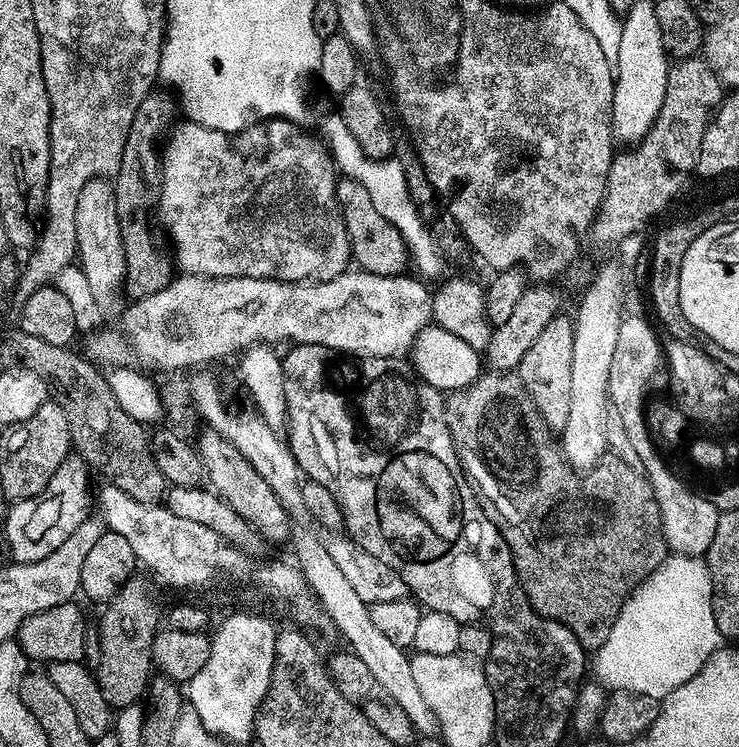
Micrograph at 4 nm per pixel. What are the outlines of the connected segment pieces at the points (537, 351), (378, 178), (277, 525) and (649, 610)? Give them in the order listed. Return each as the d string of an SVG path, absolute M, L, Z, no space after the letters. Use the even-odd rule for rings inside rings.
M564 314L556 315L534 338L534 346L522 354L522 362L518 369L518 375L522 386L531 394L534 406L538 414L543 418L545 425L552 430L563 429L566 418L570 415L570 358L574 354L574 330L573 321L564 317Z
M396 158L387 160L374 160L364 162L358 173L360 183L366 186L370 202L374 206L374 210L378 210L378 214L382 214L387 220L394 225L402 234L404 245L408 248L411 267L421 277L428 276L439 277L441 275L440 266L442 259L439 252L436 251L436 243L433 235L428 234L427 228L420 221L421 211L412 202L406 186L406 178L403 177L403 170Z
M210 427L203 429L200 441L195 441L194 447L200 454L200 461L204 467L207 483L216 495L228 503L230 510L234 510L260 536L261 541L280 544L290 536L288 530L288 516L286 506L274 494L274 490L258 474L248 459L236 449L222 434L218 434Z
M669 555L664 563L654 570L654 574L647 576L639 588L628 597L626 603L620 607L618 618L614 622L614 630L610 630L610 638L602 642L602 646L595 649L590 660L590 668L596 671L595 679L605 689L634 690L634 694L650 694L650 698L663 701L682 682L690 682L698 670L721 647L722 637L718 626L714 622L712 609L712 579L708 573L707 563L695 556Z

